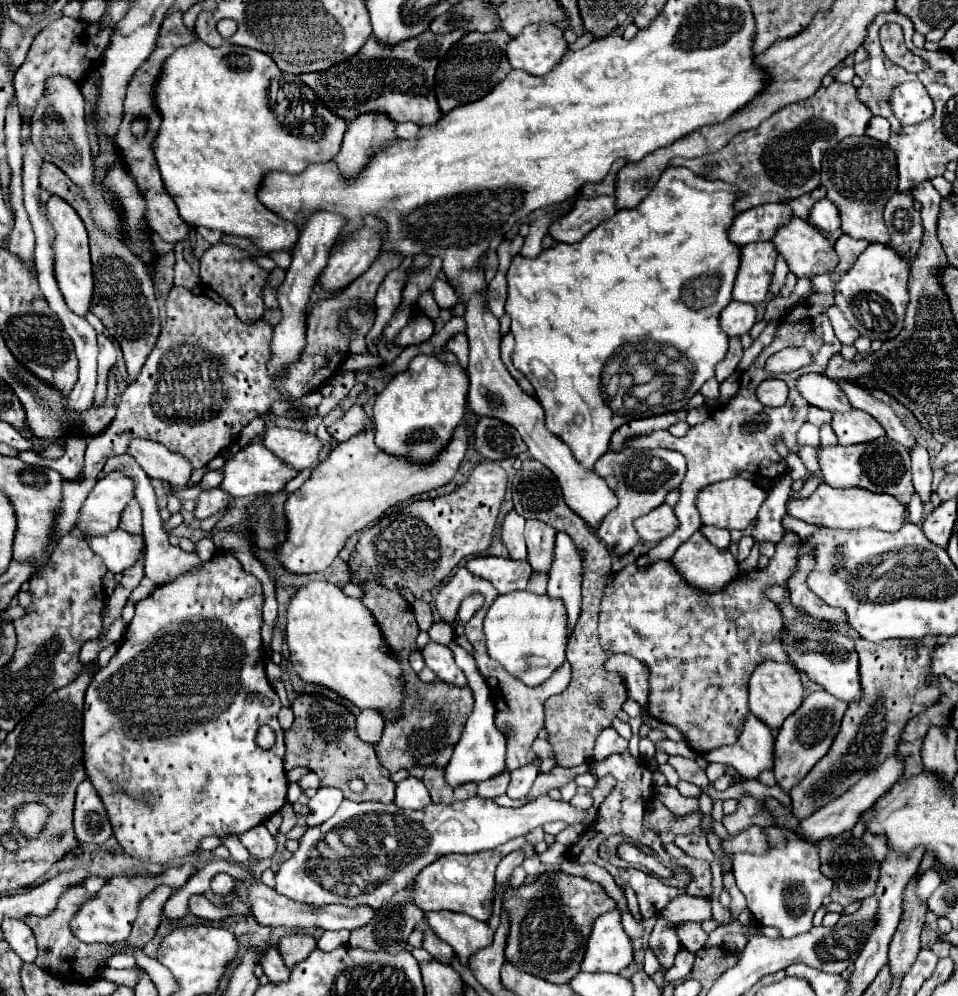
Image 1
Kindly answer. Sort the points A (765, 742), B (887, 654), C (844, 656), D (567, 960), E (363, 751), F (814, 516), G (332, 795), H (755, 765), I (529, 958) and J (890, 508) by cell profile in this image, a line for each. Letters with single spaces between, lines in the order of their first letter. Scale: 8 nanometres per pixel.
A H
B
C
D I
E
F J
G

